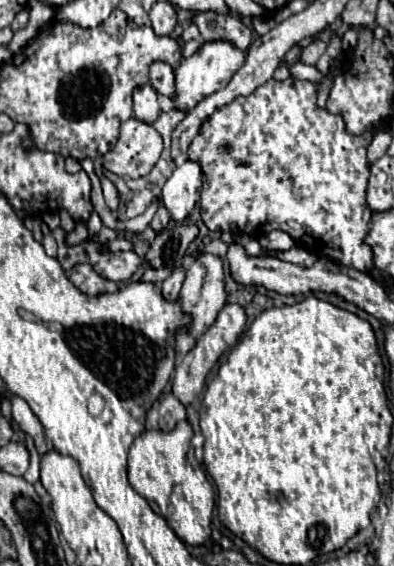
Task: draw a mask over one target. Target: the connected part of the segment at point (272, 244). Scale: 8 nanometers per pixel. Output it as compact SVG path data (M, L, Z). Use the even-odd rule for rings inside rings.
M270 231L262 235L262 247L272 251L286 251L292 247L292 237L286 231Z

